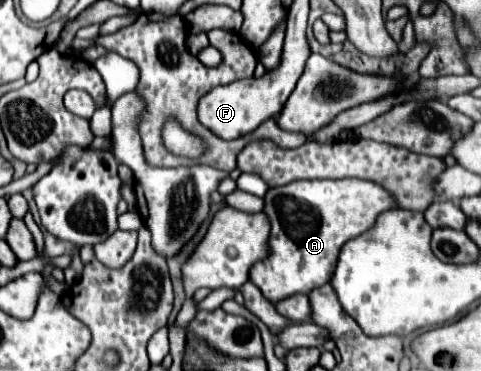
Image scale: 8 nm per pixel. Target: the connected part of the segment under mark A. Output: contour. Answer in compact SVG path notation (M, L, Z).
M359 178L297 180L279 188L269 188L263 200L263 214L267 214L271 222L269 258L253 264L249 280L273 304L297 292L307 294L327 284L333 278L343 244L367 232L381 212L395 208L393 196L387 190Z

